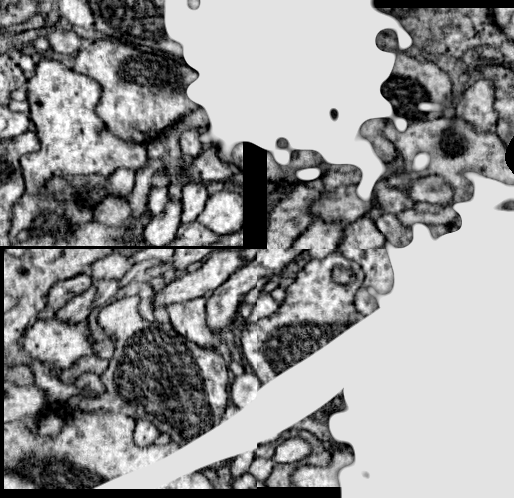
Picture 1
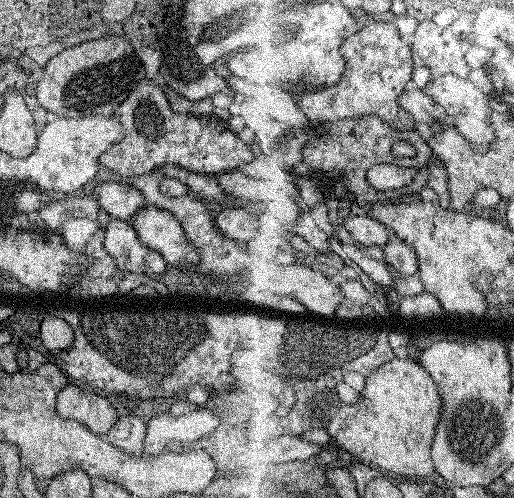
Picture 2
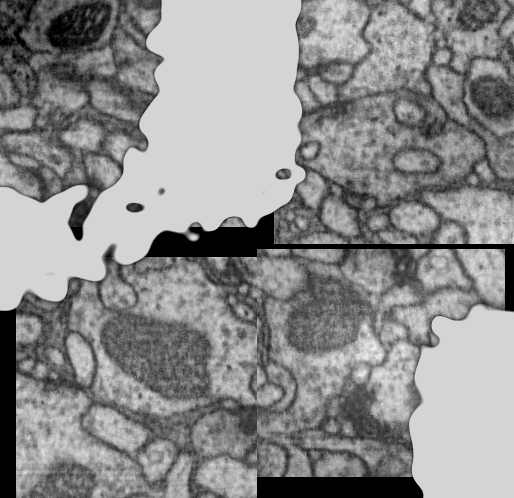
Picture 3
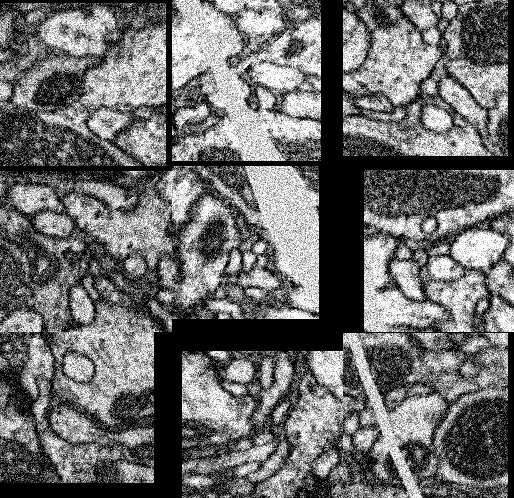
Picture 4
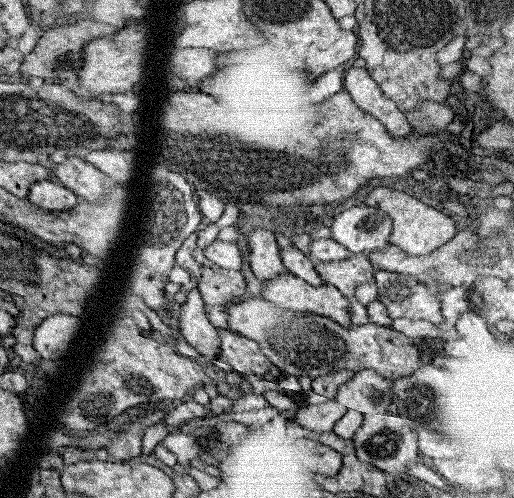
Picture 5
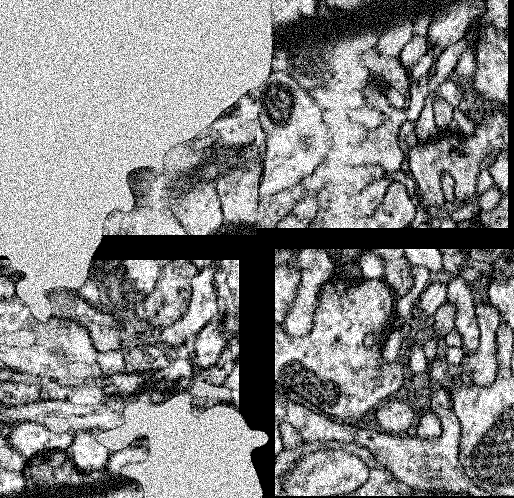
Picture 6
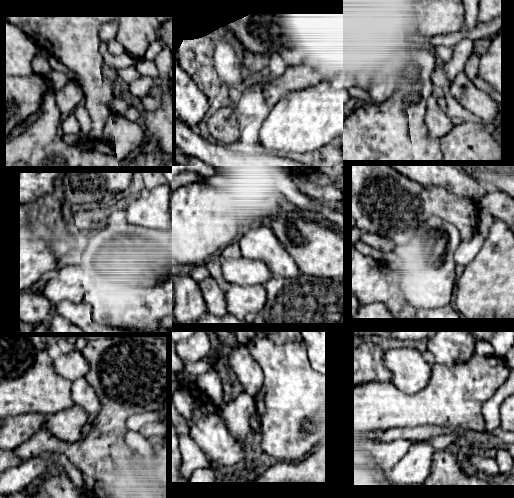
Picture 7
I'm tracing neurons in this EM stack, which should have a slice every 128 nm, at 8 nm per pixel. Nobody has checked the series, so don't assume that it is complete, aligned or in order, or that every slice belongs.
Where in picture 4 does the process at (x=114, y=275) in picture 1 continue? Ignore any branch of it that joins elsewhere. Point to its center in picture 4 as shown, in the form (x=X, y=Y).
(x=478, y=250)

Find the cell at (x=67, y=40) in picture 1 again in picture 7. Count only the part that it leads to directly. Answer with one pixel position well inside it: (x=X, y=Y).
(x=72, y=366)

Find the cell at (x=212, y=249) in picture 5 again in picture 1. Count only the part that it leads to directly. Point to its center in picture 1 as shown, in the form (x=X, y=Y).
(x=188, y=319)

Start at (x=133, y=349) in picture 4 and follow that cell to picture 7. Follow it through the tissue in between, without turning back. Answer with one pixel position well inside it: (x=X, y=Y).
(x=297, y=406)

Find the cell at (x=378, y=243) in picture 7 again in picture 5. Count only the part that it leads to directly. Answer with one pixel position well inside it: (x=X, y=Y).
(x=325, y=386)

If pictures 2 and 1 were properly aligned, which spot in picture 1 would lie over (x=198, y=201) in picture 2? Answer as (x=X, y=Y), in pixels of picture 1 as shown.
(x=289, y=207)

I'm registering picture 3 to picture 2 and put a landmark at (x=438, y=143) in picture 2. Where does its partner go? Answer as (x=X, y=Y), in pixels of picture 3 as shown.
(x=462, y=123)

